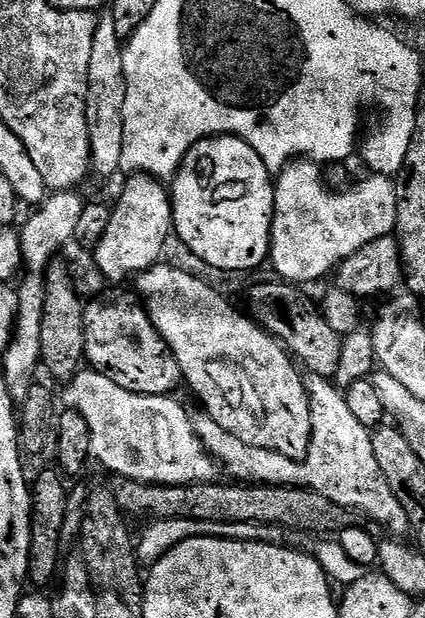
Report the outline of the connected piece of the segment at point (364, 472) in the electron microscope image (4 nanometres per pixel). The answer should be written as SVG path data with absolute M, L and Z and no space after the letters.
M308 374L303 384L311 406L311 444L303 460L296 461L276 451L262 451L245 445L245 441L221 429L221 425L214 423L205 413L194 416L197 437L203 442L203 447L211 454L212 459L221 464L222 470L231 474L228 476L232 480L244 485L301 487L316 491L321 493L321 497L329 497L329 501L347 508L352 513L360 511L361 514L368 515L373 522L384 523L392 531L392 536L406 536L409 528L405 509L401 509L401 501L393 497L393 489L389 489L381 473L381 465L377 465L371 431L361 425L357 417L353 417L346 394L336 387L332 380L313 374Z

